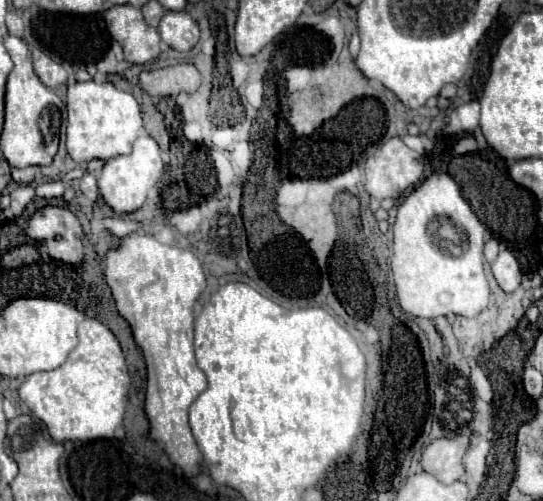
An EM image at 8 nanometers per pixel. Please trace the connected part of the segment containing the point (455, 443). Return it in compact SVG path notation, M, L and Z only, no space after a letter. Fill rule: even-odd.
M457 434L453 438L433 440L421 456L423 470L433 474L439 482L449 484L463 476L463 454L469 448L469 436Z

